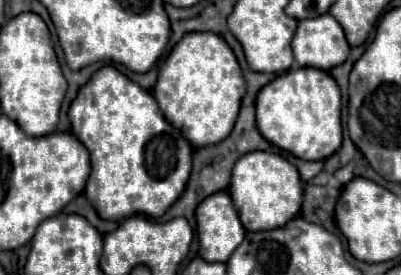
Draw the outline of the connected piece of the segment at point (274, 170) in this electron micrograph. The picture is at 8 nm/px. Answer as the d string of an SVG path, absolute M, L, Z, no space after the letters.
M249 152L243 154L233 166L233 178L229 186L233 206L239 212L239 218L249 232L273 230L285 226L301 210L303 182L297 168L279 154L273 152Z

